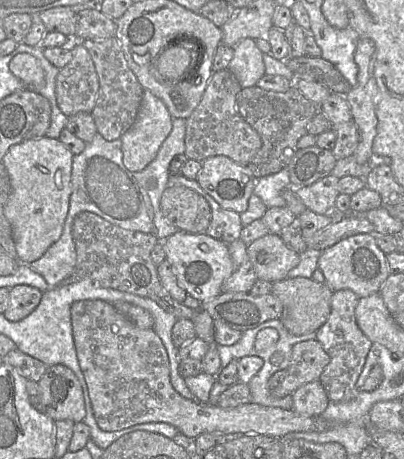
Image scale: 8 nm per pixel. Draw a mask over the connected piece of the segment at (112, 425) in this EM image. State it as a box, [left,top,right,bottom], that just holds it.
[70,300,332,439]

